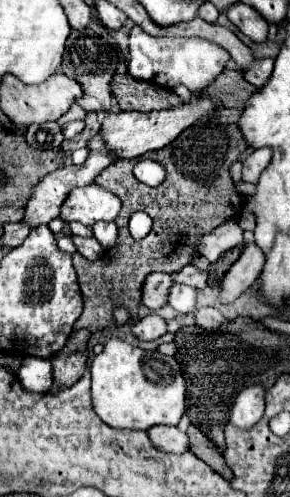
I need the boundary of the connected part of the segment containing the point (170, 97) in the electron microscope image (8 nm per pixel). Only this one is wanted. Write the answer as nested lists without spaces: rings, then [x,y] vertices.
[[[122,59],[118,65],[118,73],[112,79],[112,93],[122,111],[152,111],[154,107],[168,107],[168,103],[182,105],[180,97],[176,97],[174,91],[162,89],[154,83],[132,79]]]

